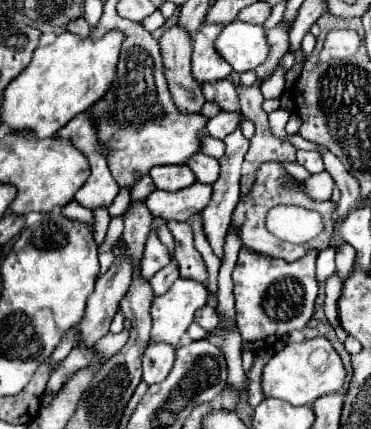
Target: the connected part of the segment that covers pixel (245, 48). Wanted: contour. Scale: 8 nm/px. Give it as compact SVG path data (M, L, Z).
M235 20L223 28L215 40L215 48L235 72L255 70L267 60L271 50L267 44L267 30L241 20Z

